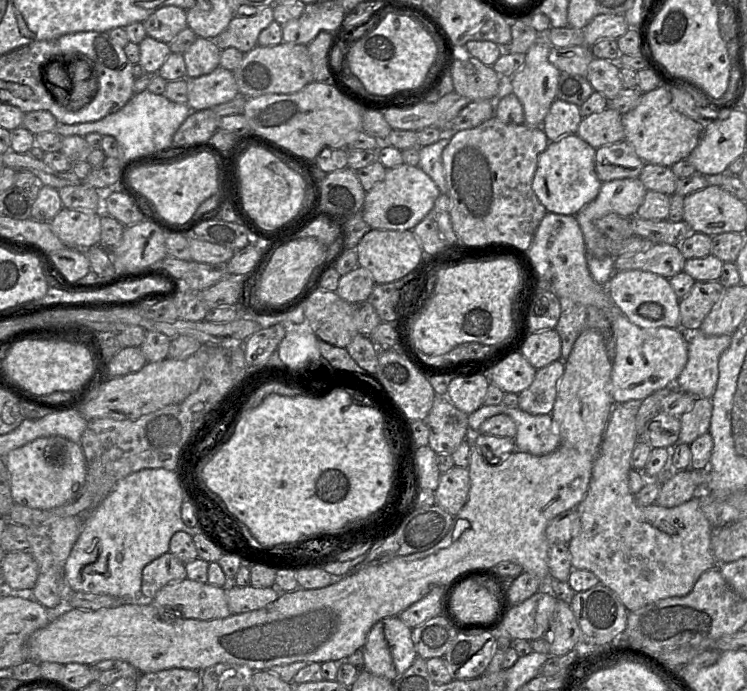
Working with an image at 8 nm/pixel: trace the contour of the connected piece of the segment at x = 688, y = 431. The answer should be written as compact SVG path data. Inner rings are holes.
M696 398L691 409L680 417L681 429L678 443L691 444L710 428L712 403L707 398Z

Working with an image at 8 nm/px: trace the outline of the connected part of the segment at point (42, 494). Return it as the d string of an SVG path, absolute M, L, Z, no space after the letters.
M62 436L39 437L11 450L4 462L11 475L15 503L37 509L66 504L81 490L86 478L86 460L79 443Z

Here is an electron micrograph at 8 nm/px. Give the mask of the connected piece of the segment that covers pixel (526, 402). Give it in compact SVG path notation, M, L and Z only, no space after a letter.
M560 360L538 369L532 384L518 394L518 408L531 415L551 414L557 384L562 378L564 370L564 362Z

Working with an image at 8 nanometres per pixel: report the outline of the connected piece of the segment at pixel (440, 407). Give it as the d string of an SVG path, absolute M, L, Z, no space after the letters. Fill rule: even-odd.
M435 397L425 419L429 446L437 454L452 454L466 440L468 415L457 409L447 397Z

